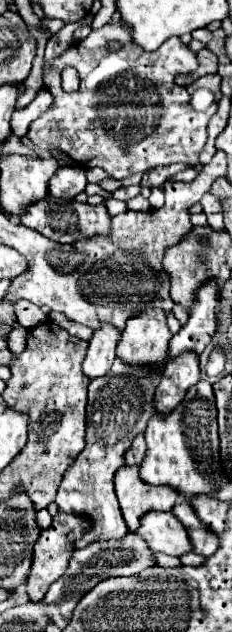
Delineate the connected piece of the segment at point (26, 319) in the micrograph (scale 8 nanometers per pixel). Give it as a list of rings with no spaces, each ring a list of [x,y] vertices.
[[[24,300],[16,304],[16,316],[18,316],[18,322],[28,330],[46,320],[46,314],[38,306],[34,306],[30,302],[24,302]]]

